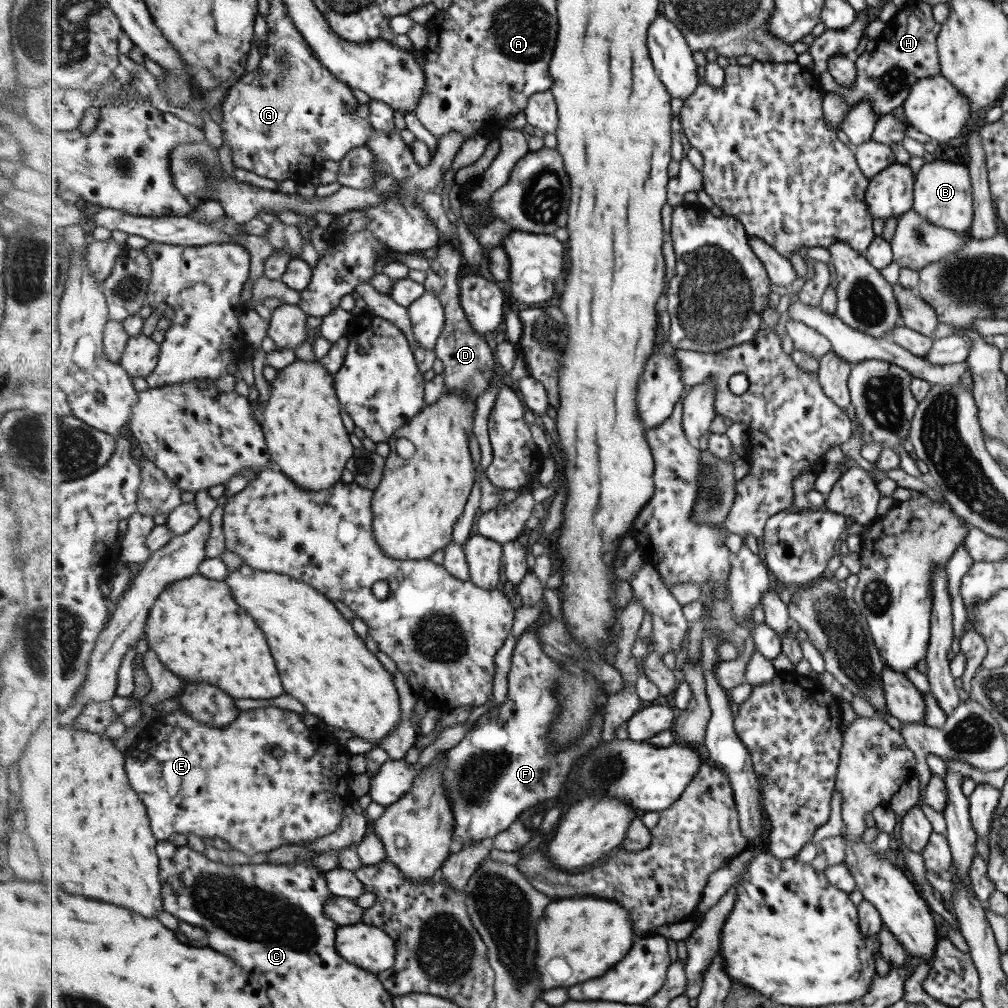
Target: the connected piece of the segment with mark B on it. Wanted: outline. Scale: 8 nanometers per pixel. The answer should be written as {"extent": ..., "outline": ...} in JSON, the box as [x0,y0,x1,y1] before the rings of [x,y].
{"extent":[912,160,972,232],"outline":[[[940,160],[925,162],[914,176],[912,209],[929,224],[940,228],[965,232],[972,222],[972,196],[966,165]]]}

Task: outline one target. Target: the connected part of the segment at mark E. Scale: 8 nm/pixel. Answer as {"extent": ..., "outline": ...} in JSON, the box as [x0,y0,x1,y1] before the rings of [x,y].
{"extent":[126,706,355,857],"outline":[[[275,706],[243,711],[237,717],[237,720],[234,720],[224,729],[209,726],[206,722],[201,722],[178,710],[163,717],[151,719],[148,728],[141,733],[136,747],[127,752],[126,770],[132,787],[147,807],[152,822],[152,831],[160,841],[169,840],[173,834],[187,835],[193,833],[199,838],[209,837],[211,839],[219,837],[228,842],[231,848],[252,857],[253,854],[259,854],[259,852],[269,853],[271,850],[285,845],[306,844],[307,841],[316,841],[318,838],[335,832],[341,824],[345,808],[354,802],[354,798],[345,798],[345,796],[349,794],[349,782],[355,774],[349,768],[349,756],[345,752],[346,748],[343,748],[343,750],[339,748],[335,754],[329,756],[329,750],[325,750],[327,746],[323,744],[325,737],[329,739],[327,734],[308,727],[304,722],[304,718],[294,713],[293,710],[275,708]]]}

